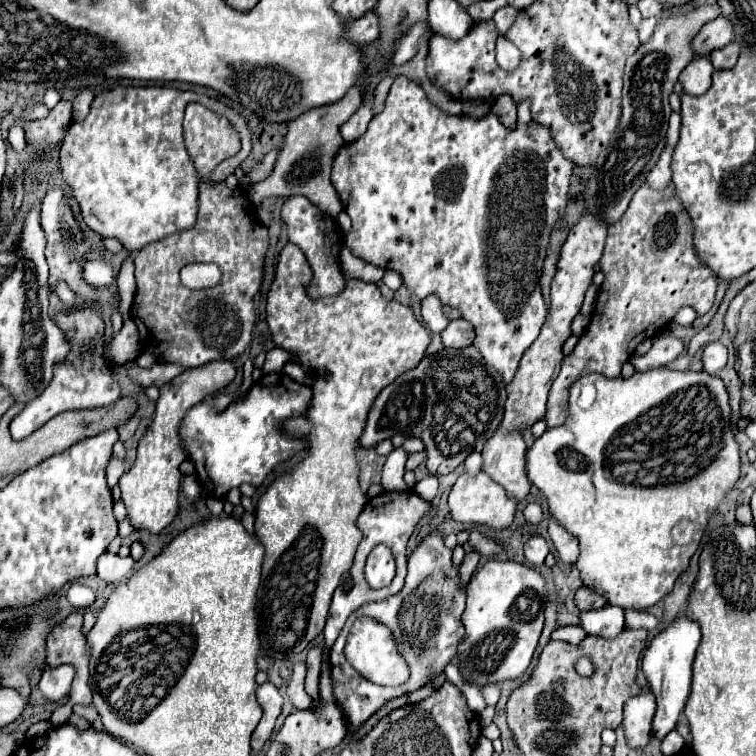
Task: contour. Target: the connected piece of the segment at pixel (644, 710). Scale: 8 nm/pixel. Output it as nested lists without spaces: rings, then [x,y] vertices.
[[[651,691],[625,701],[623,729],[631,749],[643,749],[651,739],[651,721],[655,715],[655,697]]]

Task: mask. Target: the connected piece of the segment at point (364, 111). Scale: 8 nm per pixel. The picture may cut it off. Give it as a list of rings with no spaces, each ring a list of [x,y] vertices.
[[[367,93],[365,99],[363,99],[361,109],[359,109],[359,111],[341,127],[341,135],[343,135],[345,143],[357,141],[357,139],[367,131],[367,125],[369,125],[371,117],[373,117],[371,105],[373,105],[373,93]]]

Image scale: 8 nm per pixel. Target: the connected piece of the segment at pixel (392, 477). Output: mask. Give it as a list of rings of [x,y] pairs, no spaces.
[[[395,449],[383,467],[383,489],[385,491],[403,491],[403,465],[405,465],[407,453],[403,449]]]

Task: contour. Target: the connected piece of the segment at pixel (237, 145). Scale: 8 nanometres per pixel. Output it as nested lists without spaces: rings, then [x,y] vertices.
[[[189,103],[185,111],[185,145],[189,149],[189,155],[195,163],[195,169],[203,181],[209,179],[209,173],[227,157],[233,157],[241,149],[241,139],[237,129],[231,125],[231,121],[211,109],[207,109],[201,103]]]

